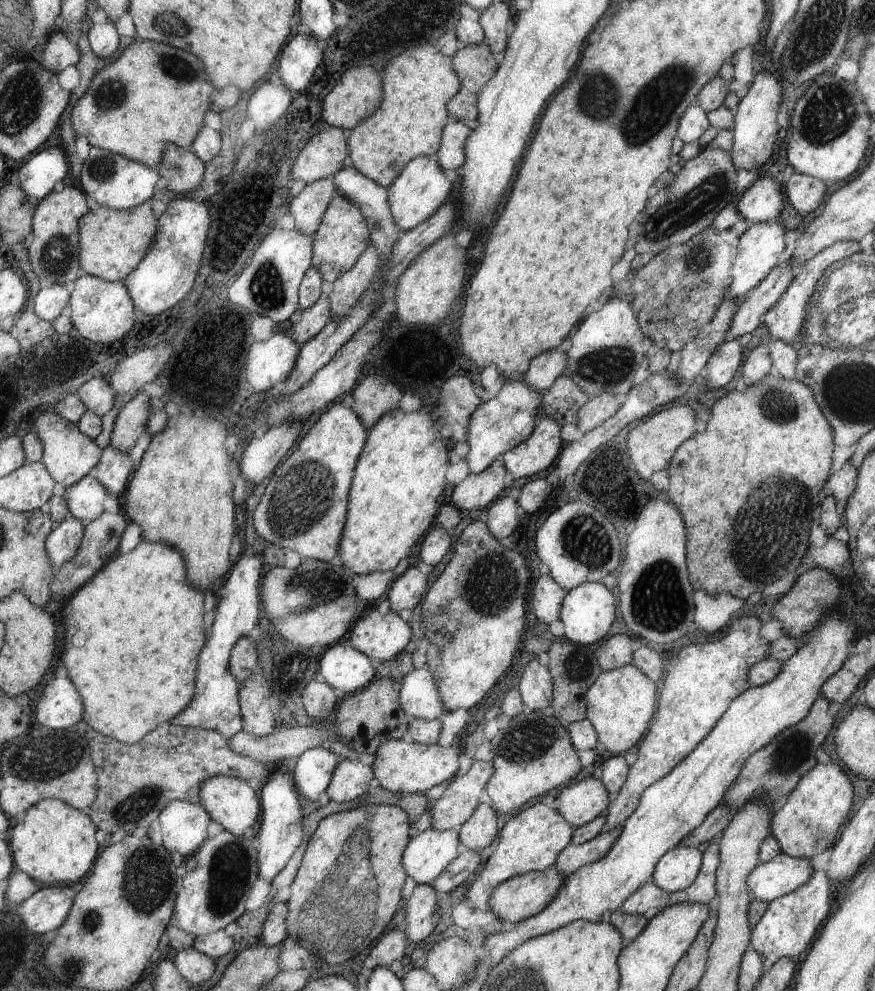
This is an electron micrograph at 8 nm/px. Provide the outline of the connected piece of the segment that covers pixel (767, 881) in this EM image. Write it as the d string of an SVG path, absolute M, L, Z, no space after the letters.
M782 852L770 862L759 862L747 882L751 895L755 897L750 908L752 928L765 915L771 900L789 895L814 874L812 859L796 858Z

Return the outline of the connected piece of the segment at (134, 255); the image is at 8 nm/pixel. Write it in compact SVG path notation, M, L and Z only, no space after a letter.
M150 202L122 210L93 205L79 220L79 263L82 273L107 281L123 281L143 262L151 250L155 234L156 218Z

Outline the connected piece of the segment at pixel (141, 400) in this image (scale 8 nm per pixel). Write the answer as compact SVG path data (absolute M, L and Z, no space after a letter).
M144 391L128 400L119 412L111 433L110 447L121 453L129 454L136 446L140 434L147 430L151 418L151 397Z

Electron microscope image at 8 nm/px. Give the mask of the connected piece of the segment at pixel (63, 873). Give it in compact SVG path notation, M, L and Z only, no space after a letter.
M44 799L30 807L19 818L13 829L11 847L15 853L16 868L32 880L47 887L62 882L80 880L98 858L100 844L96 842L96 824L82 811L58 799Z

